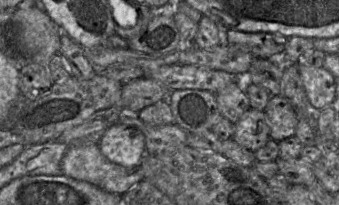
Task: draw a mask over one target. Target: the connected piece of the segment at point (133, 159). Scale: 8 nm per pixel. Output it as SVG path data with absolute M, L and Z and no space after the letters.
M124 125L110 126L98 146L110 162L125 168L140 166L146 154L144 134L134 127Z

